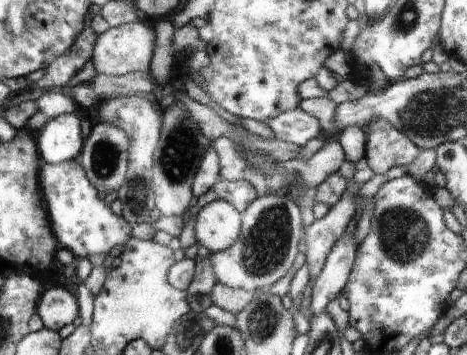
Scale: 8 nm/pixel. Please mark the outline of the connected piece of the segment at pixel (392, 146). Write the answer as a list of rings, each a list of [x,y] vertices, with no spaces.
[[[377,119],[361,129],[367,138],[365,159],[375,174],[385,174],[391,167],[407,167],[420,153],[415,143],[391,123]]]

